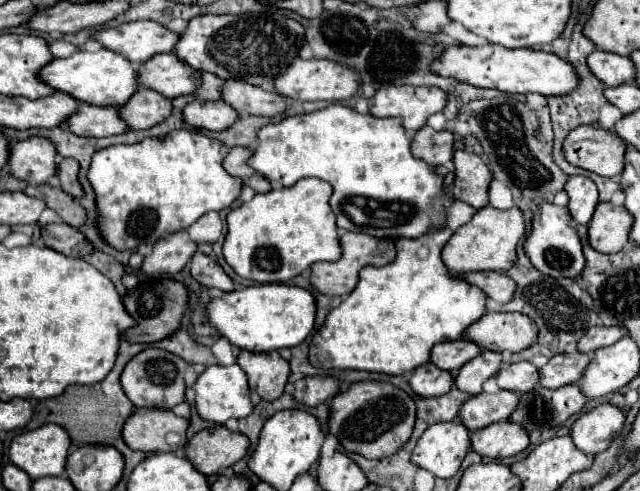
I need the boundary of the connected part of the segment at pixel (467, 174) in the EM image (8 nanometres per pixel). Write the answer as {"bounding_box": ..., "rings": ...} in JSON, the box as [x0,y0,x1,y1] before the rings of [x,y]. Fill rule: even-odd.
{"bounding_box":[452,150,492,210],"rings":[[[456,150],[454,152],[454,166],[456,166],[456,180],[452,196],[456,200],[468,202],[476,210],[488,204],[488,186],[492,182],[492,172],[488,164],[474,152]]]}

